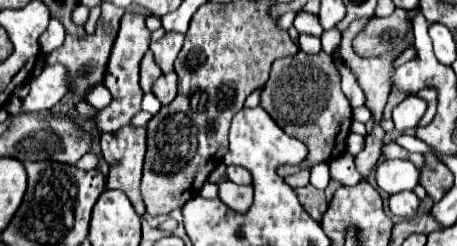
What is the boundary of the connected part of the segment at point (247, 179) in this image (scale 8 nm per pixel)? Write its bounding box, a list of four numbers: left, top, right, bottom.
[225,165,251,185]

